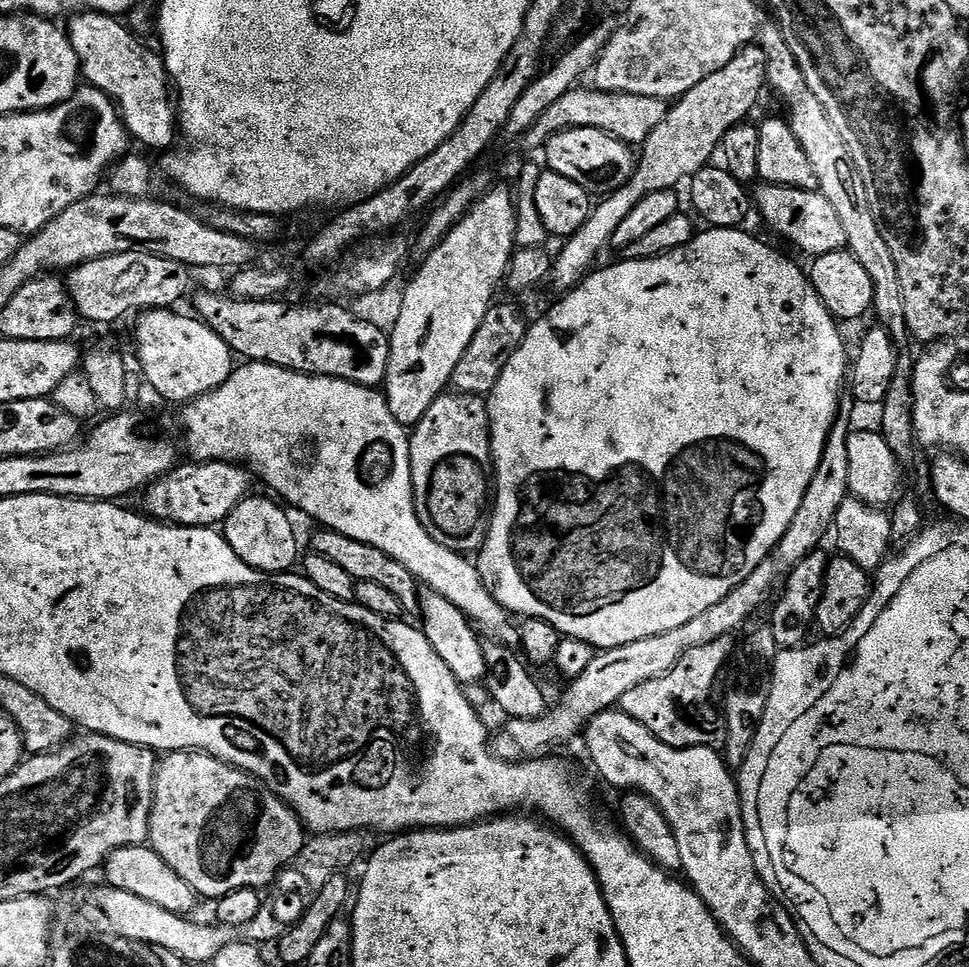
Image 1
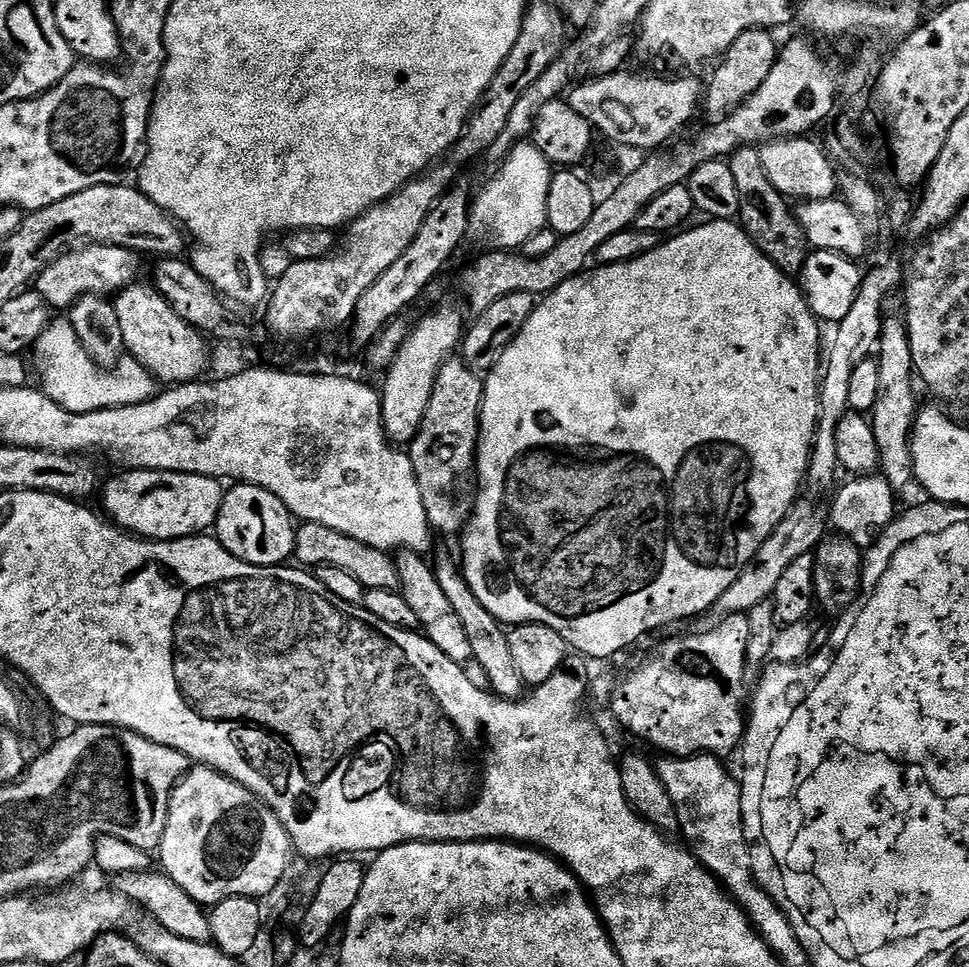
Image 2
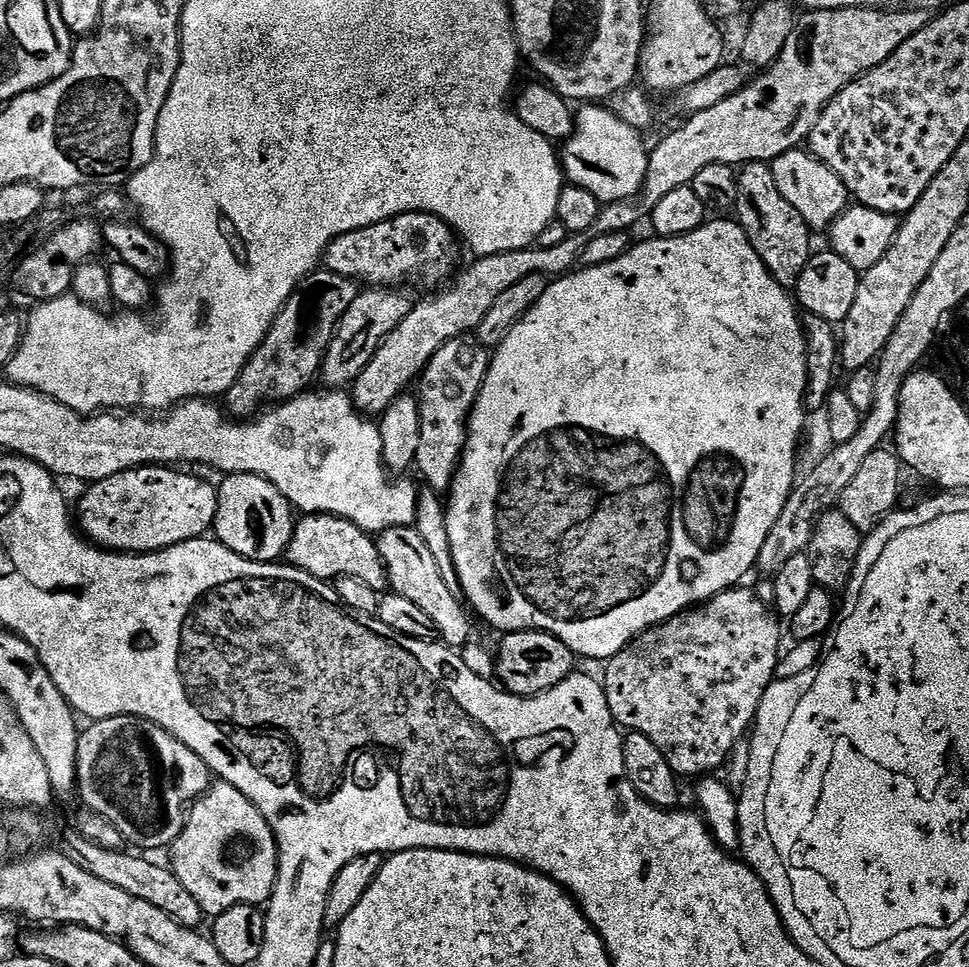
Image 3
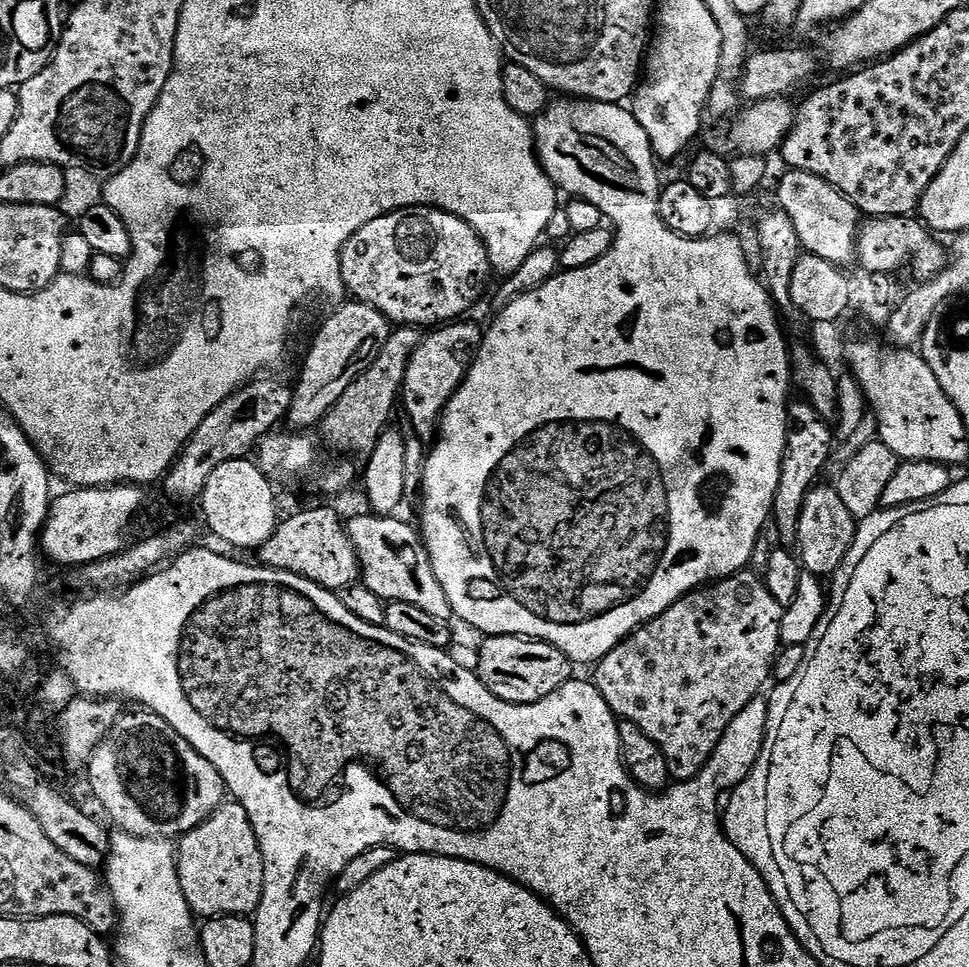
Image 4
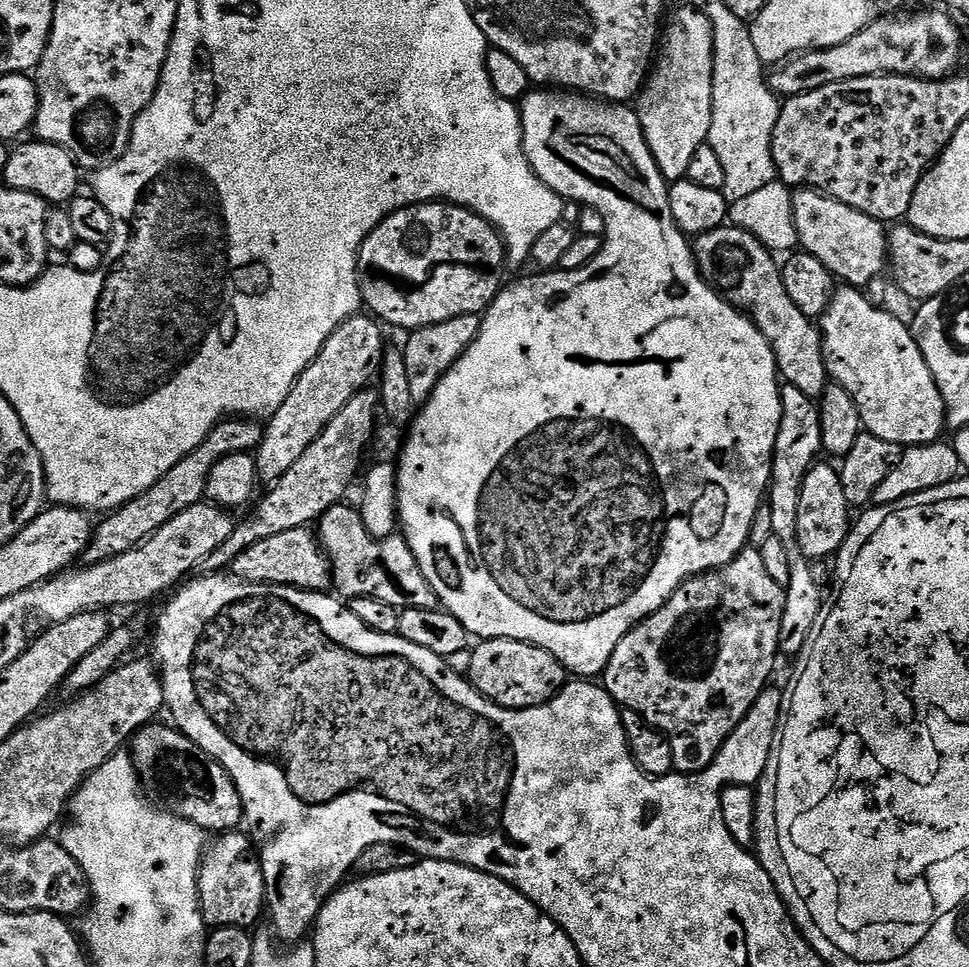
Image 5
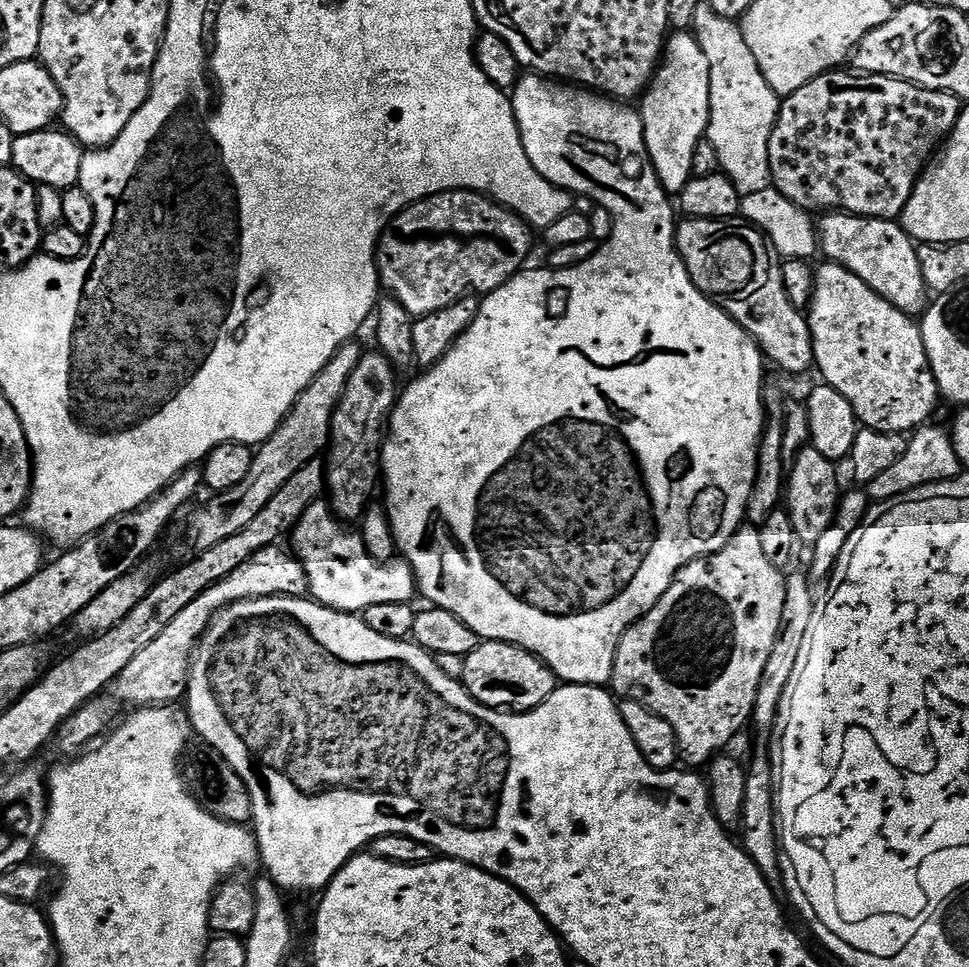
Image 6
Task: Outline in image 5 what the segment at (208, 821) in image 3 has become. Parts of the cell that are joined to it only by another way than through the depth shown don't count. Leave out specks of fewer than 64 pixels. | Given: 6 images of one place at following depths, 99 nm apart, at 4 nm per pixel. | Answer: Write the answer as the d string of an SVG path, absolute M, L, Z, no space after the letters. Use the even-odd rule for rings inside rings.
M233 830L215 837L216 840L207 845L200 861L198 874L198 898L200 899L200 915L209 929L235 928L255 929L256 923L266 912L264 898L264 875L254 844L243 831Z

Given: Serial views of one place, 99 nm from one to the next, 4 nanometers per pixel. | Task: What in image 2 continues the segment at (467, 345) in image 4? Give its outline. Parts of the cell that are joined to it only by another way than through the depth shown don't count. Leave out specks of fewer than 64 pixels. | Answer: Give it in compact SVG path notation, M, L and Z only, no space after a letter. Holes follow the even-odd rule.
M453 358L447 360L442 366L442 370L438 370L438 378L434 382L434 394L430 398L430 406L426 410L426 418L422 422L422 426L418 430L418 434L414 437L410 445L410 455L412 457L412 465L414 466L414 474L418 486L422 490L422 506L426 506L426 518L428 523L432 525L437 533L440 532L456 532L463 533L471 520L473 511L476 506L476 494L478 491L476 475L476 447L480 444L480 407L484 404L484 380L481 373L475 372L469 364L465 364L463 359Z

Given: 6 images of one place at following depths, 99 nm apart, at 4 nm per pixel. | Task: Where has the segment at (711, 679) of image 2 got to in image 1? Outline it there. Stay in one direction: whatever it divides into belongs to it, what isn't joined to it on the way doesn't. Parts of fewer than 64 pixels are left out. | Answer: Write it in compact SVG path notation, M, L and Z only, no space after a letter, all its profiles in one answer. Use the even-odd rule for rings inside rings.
M731 639L710 642L706 646L698 646L686 654L662 678L654 678L650 682L642 682L642 686L634 686L627 694L622 694L619 711L630 714L634 722L642 722L654 738L666 742L666 746L675 748L716 748L723 745L728 737L728 721L714 705L708 704L716 692L716 683L728 664L728 655L732 652Z

